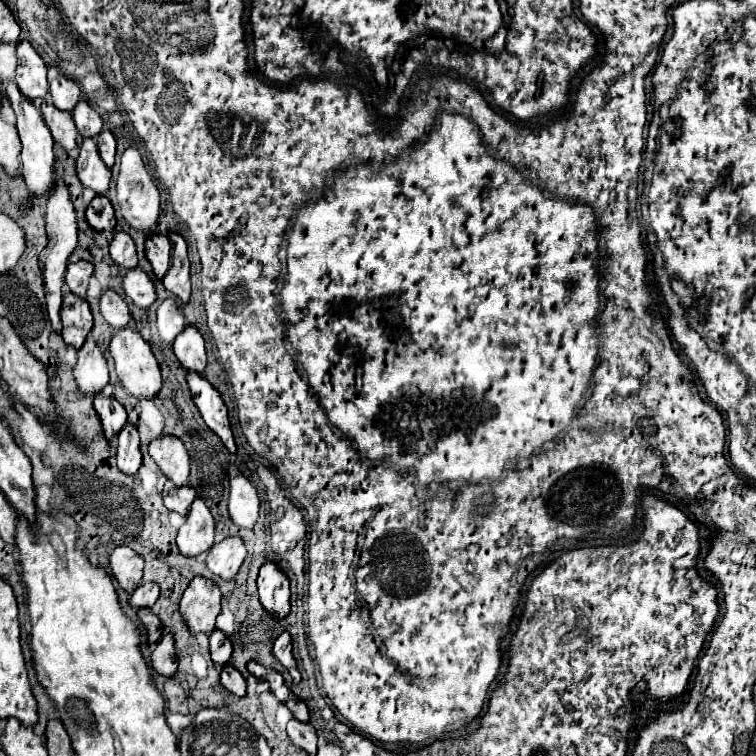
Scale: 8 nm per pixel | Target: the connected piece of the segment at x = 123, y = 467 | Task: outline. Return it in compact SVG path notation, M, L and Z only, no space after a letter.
M125 425L117 437L117 467L125 475L135 475L141 467L139 435L133 425Z

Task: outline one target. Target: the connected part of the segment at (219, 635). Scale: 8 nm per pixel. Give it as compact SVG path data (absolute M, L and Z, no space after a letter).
M215 629L209 635L209 649L211 649L211 659L219 665L227 665L231 661L231 641L227 639L227 635L219 629Z

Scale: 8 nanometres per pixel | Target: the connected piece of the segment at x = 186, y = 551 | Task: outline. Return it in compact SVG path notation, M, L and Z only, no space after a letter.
M197 497L177 535L177 547L183 555L195 557L213 545L215 521L201 497Z

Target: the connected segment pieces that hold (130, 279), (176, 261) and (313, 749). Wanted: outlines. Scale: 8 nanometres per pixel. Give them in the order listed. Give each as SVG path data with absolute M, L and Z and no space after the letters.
M139 267L135 269L129 269L125 273L125 279L123 279L123 291L125 295L141 309L149 309L157 295L155 295L155 287L153 287L153 281L147 277L145 271L141 271Z
M169 233L173 245L173 259L167 275L163 277L165 289L175 295L181 303L187 303L191 297L191 283L189 283L189 259L187 259L187 243L181 235Z
M291 719L287 723L287 735L291 737L293 745L297 745L299 749L307 751L309 755L317 753L317 733L311 723L301 723L297 719Z

